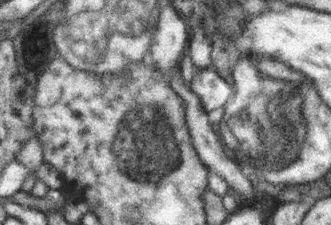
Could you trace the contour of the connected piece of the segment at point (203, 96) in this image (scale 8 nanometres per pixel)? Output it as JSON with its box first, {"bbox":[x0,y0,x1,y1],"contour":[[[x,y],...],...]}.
{"bbox":[189,67,232,113],"contour":[[[207,67],[194,70],[189,88],[198,96],[201,108],[206,113],[222,107],[222,103],[232,93],[228,83],[216,75],[216,69]]]}

